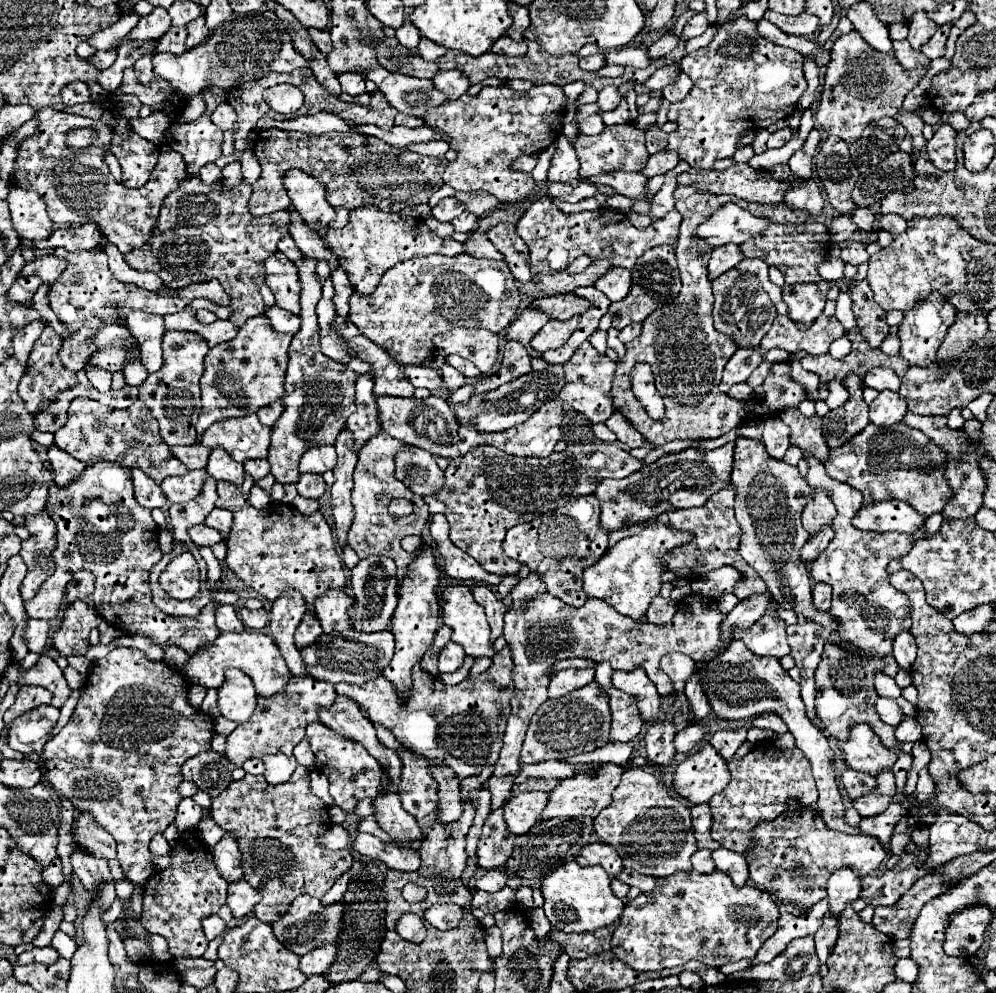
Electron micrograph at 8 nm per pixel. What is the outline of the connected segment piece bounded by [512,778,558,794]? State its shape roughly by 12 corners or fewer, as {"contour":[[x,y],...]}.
{"contour":[[554,778],[550,780],[526,780],[514,784],[512,792],[526,790],[552,790],[558,784]]}

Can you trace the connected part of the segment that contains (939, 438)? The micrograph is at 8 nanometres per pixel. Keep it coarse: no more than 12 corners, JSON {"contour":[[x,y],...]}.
{"contour":[[908,412],[904,424],[922,430],[934,444],[950,454],[964,454],[956,436],[942,416],[918,416]]}

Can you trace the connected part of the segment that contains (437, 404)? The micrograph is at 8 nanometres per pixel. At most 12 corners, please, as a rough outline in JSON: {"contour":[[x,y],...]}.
{"contour":[[376,396],[380,430],[434,456],[460,456],[440,396]]}

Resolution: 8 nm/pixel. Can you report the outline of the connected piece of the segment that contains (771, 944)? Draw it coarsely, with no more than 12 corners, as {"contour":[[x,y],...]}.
{"contour":[[828,900],[804,916],[782,912],[778,930],[754,960],[724,966],[726,976],[760,962],[772,962],[790,940],[816,934],[828,912]]}

